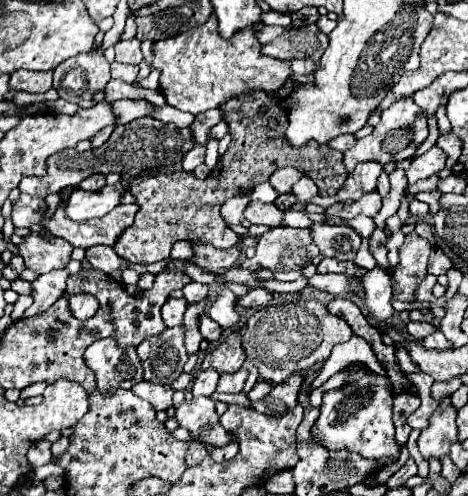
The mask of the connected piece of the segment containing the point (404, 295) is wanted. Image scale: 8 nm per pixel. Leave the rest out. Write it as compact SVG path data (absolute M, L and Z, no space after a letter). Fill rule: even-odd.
M411 232L399 246L399 264L393 270L392 300L413 302L415 290L427 274L427 258L431 254L429 242Z

